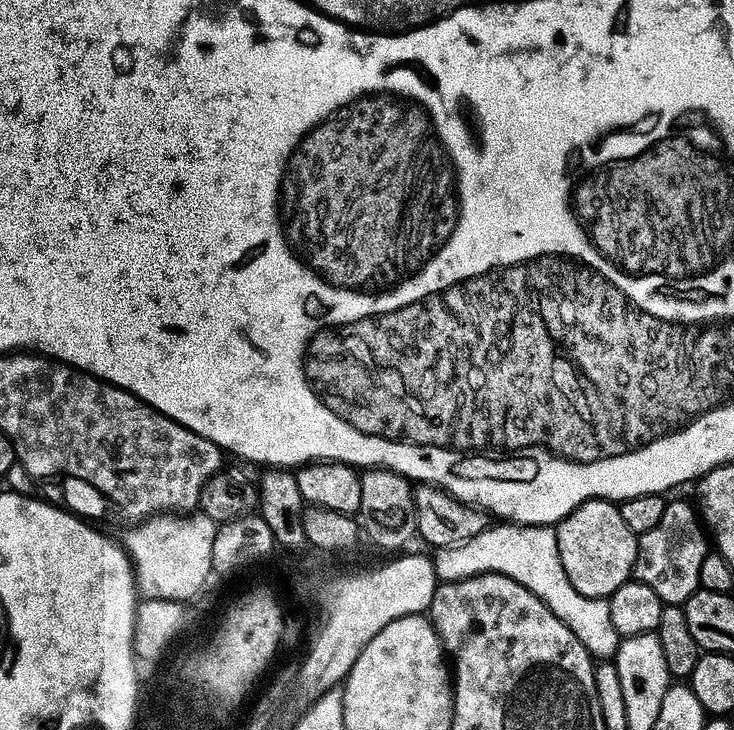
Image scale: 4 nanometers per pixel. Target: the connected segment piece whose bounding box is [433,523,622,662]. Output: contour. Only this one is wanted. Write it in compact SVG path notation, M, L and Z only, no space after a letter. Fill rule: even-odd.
M498 524L460 547L439 549L433 557L437 579L441 583L468 580L486 573L500 573L526 586L560 621L573 630L591 655L602 662L615 659L621 637L610 619L608 600L590 599L574 589L558 554L555 529Z

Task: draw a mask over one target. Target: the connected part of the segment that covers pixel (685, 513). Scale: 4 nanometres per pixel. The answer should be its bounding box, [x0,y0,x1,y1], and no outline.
[635,500,710,606]

